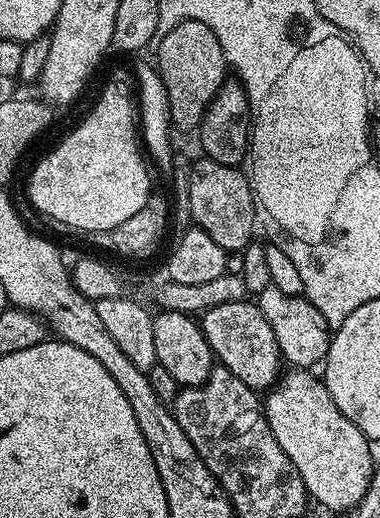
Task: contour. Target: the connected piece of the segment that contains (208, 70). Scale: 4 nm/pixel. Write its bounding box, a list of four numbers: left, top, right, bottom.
[155,19,227,132]

